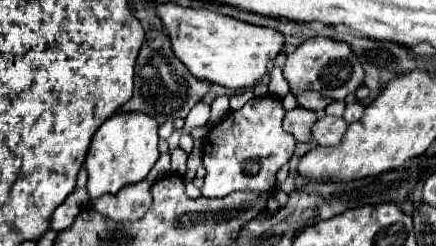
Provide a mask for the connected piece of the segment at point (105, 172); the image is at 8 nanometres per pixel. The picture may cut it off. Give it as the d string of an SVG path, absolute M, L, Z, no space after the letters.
M130 111L116 113L102 123L94 133L88 147L86 169L88 169L88 197L90 201L98 199L104 193L116 193L124 185L144 181L154 163L158 161L158 121L146 113Z

